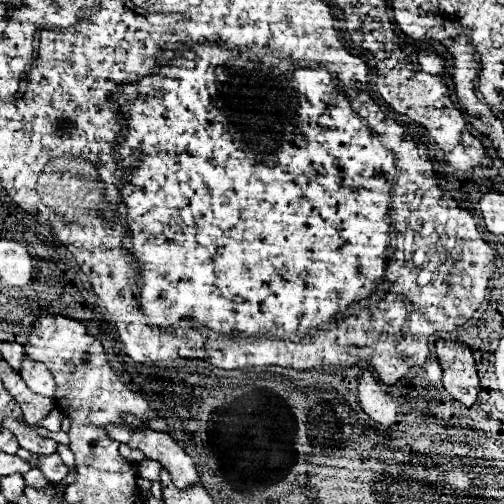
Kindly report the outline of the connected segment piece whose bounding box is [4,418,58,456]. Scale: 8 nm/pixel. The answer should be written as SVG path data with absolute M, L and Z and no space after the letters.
M6 418L6 420L4 420L4 428L8 428L8 430L16 436L20 448L24 448L24 450L28 450L28 452L32 452L32 454L36 454L36 456L54 454L56 448L58 448L58 442L40 438L34 428L30 428L28 424L18 422L18 420L14 420L14 418Z

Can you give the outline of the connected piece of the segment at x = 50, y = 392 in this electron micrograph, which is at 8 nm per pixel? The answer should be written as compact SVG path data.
M24 358L22 368L20 368L20 376L32 392L36 392L40 396L54 398L54 390L56 390L54 380L52 380L52 374L48 372L48 368L44 364L34 362L30 358Z

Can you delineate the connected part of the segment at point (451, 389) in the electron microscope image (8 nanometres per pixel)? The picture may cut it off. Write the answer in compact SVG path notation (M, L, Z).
M436 342L436 356L442 366L442 384L446 392L462 402L464 406L472 406L480 392L476 362L472 358L472 350L462 342Z

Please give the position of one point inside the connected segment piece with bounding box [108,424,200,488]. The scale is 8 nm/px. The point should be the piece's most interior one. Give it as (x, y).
(158, 446)

